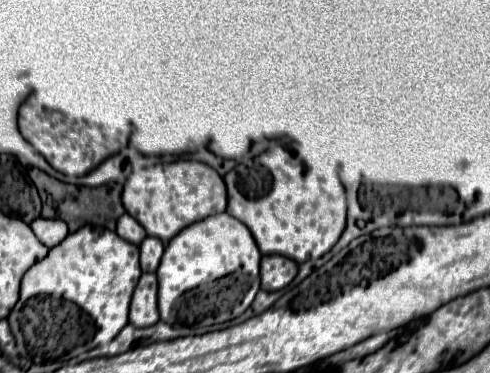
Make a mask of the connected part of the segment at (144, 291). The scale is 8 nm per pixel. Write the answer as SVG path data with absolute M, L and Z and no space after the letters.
M143 274L139 278L139 284L133 292L131 310L129 310L129 324L135 328L147 328L159 322L159 310L157 310L157 276L155 274Z

